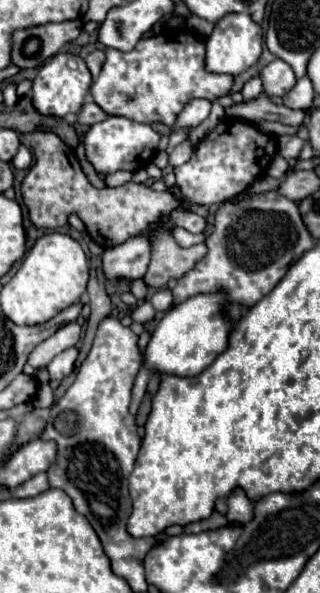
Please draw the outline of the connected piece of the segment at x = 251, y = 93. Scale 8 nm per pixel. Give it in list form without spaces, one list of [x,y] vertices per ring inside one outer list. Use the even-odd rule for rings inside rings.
[[[254,77],[252,81],[248,81],[248,83],[244,85],[244,89],[242,89],[242,97],[244,97],[244,101],[252,101],[252,99],[256,99],[260,93],[262,93],[260,77]]]

